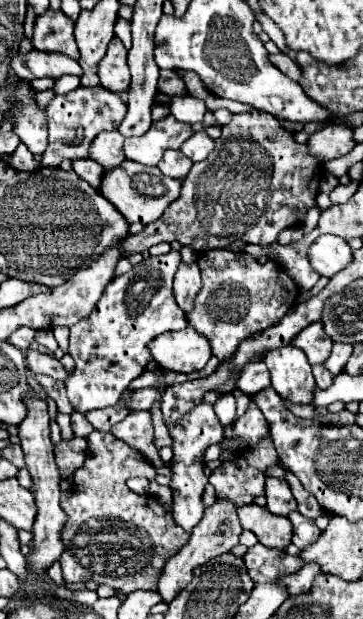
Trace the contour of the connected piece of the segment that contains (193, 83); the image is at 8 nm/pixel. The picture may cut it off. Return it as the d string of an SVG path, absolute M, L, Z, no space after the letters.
M176 70L180 76L182 76L182 80L186 82L186 90L188 90L188 94L190 96L196 96L196 98L202 98L202 100L206 100L206 96L210 94L208 90L206 90L206 86L202 84L202 80L198 78L198 74L194 74L192 70Z

